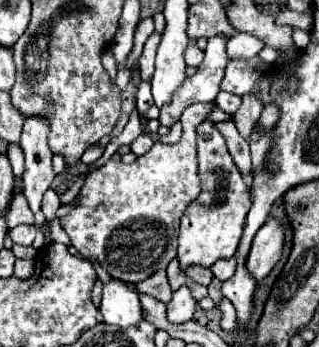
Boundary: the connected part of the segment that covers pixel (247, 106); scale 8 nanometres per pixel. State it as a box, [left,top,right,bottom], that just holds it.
[233,95,263,139]

